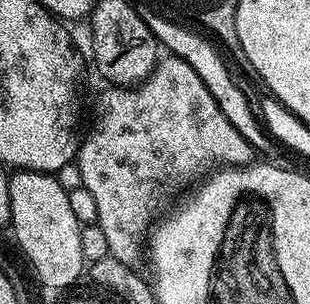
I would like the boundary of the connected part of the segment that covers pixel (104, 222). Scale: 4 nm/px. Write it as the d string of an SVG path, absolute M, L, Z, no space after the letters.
M164 57L135 88L108 88L100 102L96 127L88 135L83 135L74 163L74 170L80 173L79 185L85 186L90 196L94 196L98 207L96 224L106 234L110 255L129 264L136 264L139 258L141 261L146 239L157 217L156 201L160 198L160 186L195 183L217 168L249 165L254 157L250 143L226 120L197 72L185 60Z

